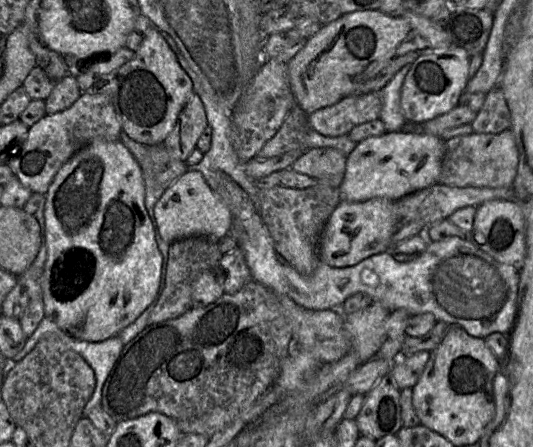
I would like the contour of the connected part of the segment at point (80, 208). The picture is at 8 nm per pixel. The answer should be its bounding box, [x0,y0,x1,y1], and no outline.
[41,139,163,342]

